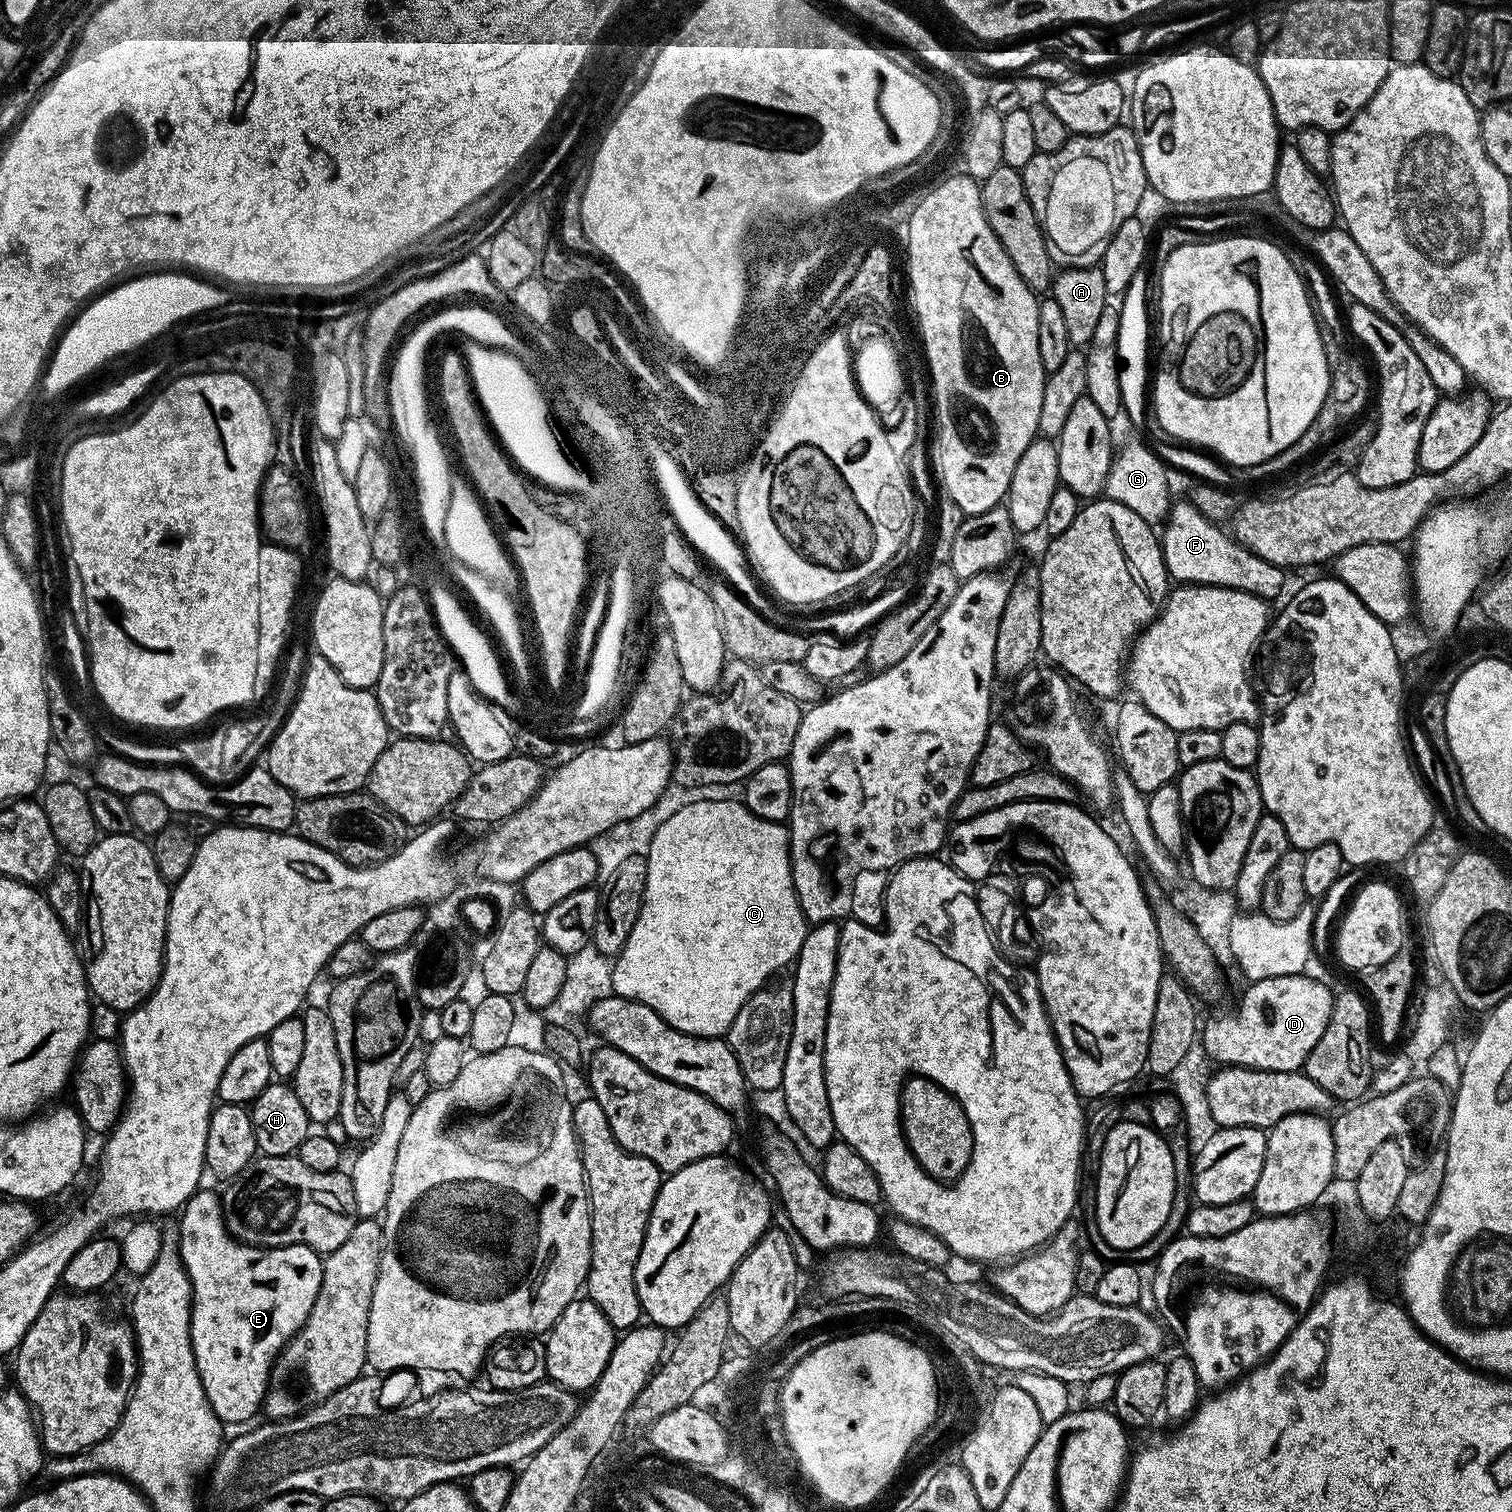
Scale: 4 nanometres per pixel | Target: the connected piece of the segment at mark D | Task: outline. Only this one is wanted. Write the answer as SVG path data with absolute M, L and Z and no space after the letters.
M1308 975L1274 977L1251 982L1233 1008L1216 1008L1205 1020L1203 1017L1198 1040L1201 1045L1204 1043L1205 1054L1216 1063L1216 1066L1257 1068L1267 1072L1301 1071L1306 1058L1310 1058L1310 1050L1318 1046L1318 1038L1326 1034L1334 999L1334 992L1331 992L1322 981Z

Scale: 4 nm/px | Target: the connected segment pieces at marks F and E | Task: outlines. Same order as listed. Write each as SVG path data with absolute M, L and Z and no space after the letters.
M1190 502L1173 503L1162 529L1164 565L1173 581L1213 584L1215 588L1233 588L1265 598L1273 598L1284 588L1285 569L1242 547L1221 525L1206 519Z
M198 1190L184 1203L180 1216L178 1247L180 1260L192 1283L192 1321L190 1338L194 1362L198 1366L200 1381L206 1398L216 1417L225 1425L247 1425L255 1412L264 1406L268 1389L268 1375L276 1356L292 1339L310 1314L318 1286L322 1286L324 1261L321 1253L304 1244L291 1244L285 1248L258 1248L254 1244L241 1244L228 1233L224 1224L224 1210L219 1195Z

